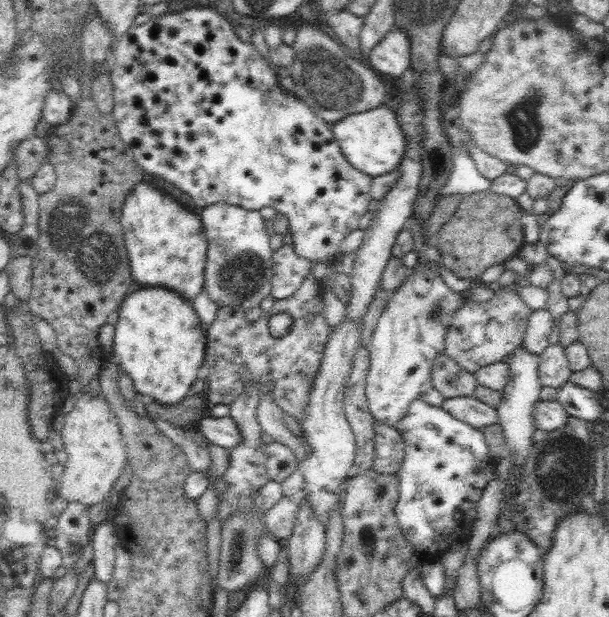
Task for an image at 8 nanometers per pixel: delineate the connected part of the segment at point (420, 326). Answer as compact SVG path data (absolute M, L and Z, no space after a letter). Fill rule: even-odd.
M420 259L409 271L403 286L390 295L389 302L377 320L369 341L370 366L366 377L366 399L372 416L385 425L399 427L400 419L407 413L408 405L419 398L430 385L433 360L445 354L445 337L455 312L461 307L459 292L453 292L442 280L440 265Z

